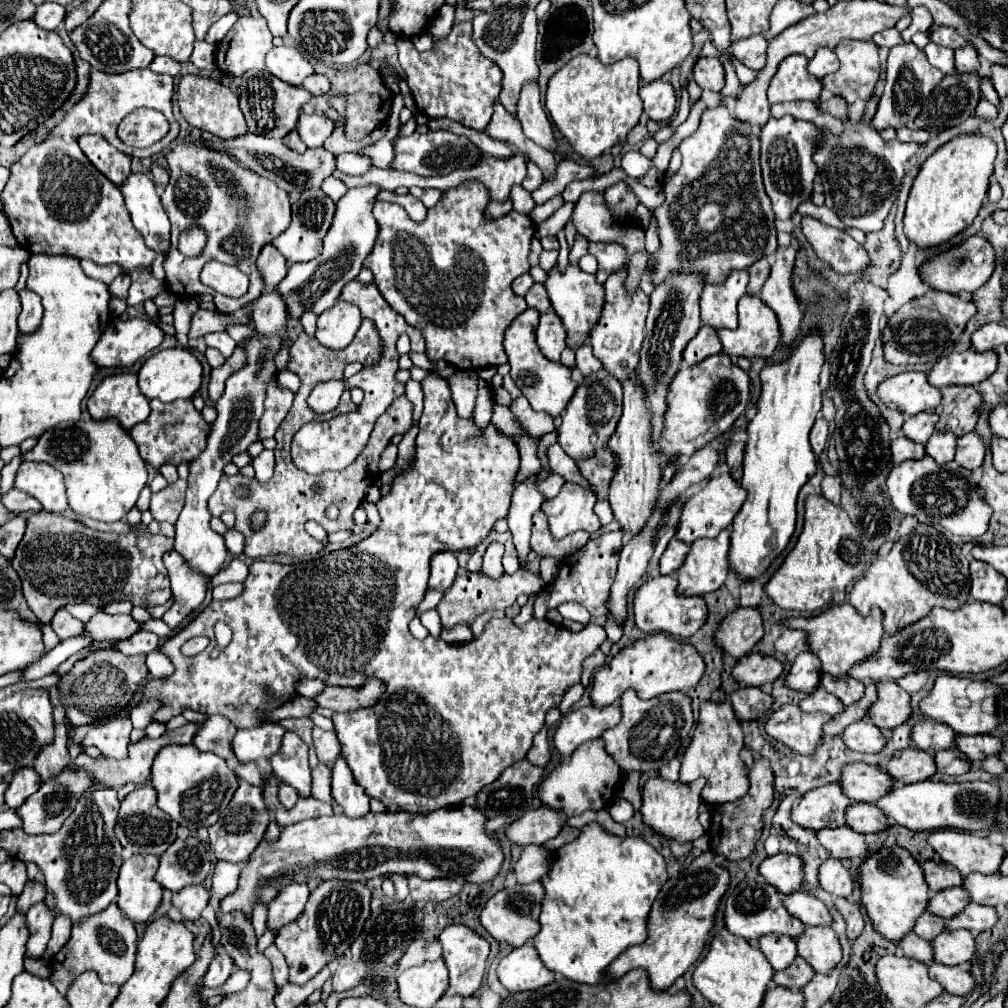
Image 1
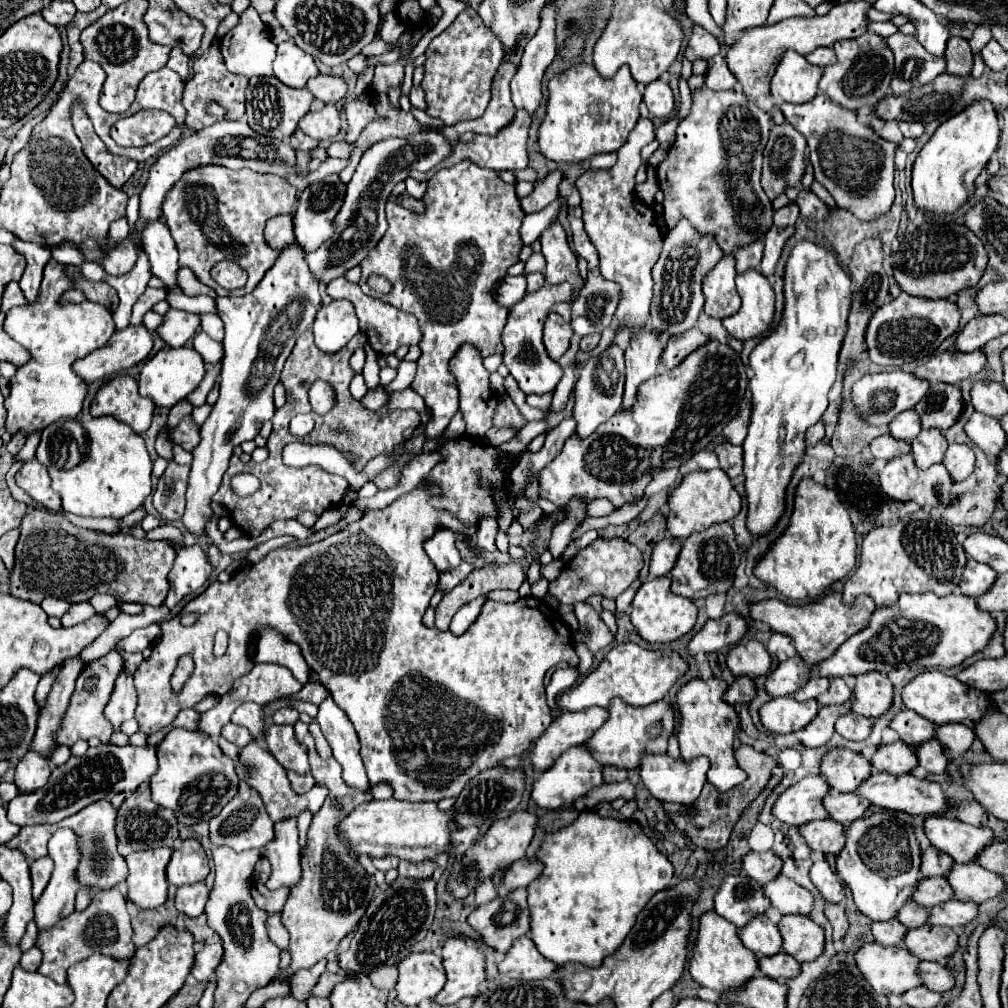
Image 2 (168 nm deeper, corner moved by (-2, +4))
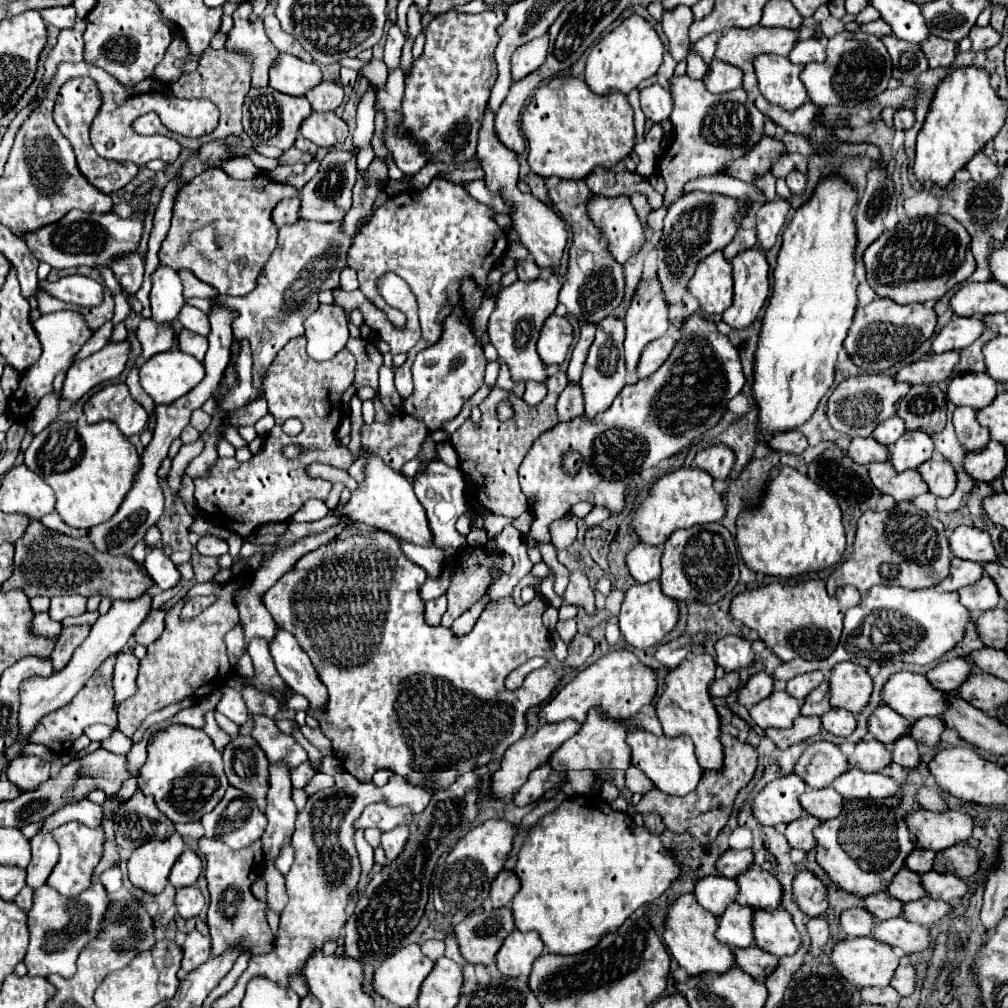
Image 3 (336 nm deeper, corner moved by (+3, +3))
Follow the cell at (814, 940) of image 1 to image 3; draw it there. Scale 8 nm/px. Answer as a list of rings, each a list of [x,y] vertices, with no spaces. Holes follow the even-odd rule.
[[[757,909],[753,913],[753,941],[775,957],[793,955],[801,947],[801,937],[785,909]]]

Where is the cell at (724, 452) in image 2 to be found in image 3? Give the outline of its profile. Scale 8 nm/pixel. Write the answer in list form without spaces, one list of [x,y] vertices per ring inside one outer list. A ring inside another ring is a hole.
[[[709,445],[695,455],[695,465],[715,481],[725,481],[735,465],[735,453],[725,445]]]

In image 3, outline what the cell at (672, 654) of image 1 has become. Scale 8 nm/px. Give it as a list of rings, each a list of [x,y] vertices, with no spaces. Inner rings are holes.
[[[611,651],[581,673],[575,675],[549,703],[541,705],[539,717],[547,723],[557,723],[565,719],[585,721],[585,713],[591,707],[601,707],[603,715],[609,719],[625,719],[639,713],[645,705],[653,701],[657,691],[657,675],[649,667],[641,665],[631,651]]]

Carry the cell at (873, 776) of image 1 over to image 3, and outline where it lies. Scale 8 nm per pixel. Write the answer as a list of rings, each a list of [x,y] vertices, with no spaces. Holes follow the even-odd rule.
[[[829,741],[811,743],[795,763],[795,775],[799,775],[809,787],[823,789],[847,771],[847,757],[837,745]]]

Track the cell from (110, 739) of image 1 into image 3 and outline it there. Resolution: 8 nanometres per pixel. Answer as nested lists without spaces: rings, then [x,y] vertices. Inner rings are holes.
[[[117,653],[117,663],[115,663],[115,677],[113,677],[113,687],[115,687],[115,703],[119,705],[123,699],[129,699],[135,695],[137,685],[137,667],[139,659],[133,653]]]

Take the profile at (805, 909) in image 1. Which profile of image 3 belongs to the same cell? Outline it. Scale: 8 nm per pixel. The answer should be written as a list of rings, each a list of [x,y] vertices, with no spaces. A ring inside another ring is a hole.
[[[751,865],[741,877],[735,879],[739,885],[737,903],[751,909],[779,909],[781,907],[781,885],[759,865]]]

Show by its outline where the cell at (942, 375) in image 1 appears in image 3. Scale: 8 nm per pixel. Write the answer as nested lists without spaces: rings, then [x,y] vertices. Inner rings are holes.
[[[949,351],[949,353],[929,353],[923,359],[905,365],[897,371],[895,381],[905,381],[905,383],[925,383],[925,385],[937,385],[939,381],[947,379],[955,367],[955,363],[959,361],[959,353],[957,351]]]

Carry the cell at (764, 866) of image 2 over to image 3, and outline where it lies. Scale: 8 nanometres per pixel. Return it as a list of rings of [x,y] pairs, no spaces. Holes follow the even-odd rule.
[[[727,849],[725,853],[719,855],[715,867],[721,875],[729,877],[729,879],[735,879],[741,871],[745,871],[747,867],[751,867],[753,863],[753,853],[751,849]]]

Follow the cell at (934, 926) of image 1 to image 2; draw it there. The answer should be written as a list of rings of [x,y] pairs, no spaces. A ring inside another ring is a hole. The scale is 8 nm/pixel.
[[[912,900],[898,912],[898,922],[902,922],[906,928],[920,928],[922,924],[928,924],[928,910]]]

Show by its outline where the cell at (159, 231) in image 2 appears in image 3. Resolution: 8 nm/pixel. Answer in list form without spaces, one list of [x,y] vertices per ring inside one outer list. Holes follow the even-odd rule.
[[[159,265],[153,275],[151,317],[157,319],[157,323],[169,323],[179,315],[183,303],[183,285],[177,271]]]

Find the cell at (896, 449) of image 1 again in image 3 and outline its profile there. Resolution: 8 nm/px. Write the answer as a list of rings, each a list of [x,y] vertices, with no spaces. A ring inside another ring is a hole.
[[[867,437],[867,439],[851,439],[847,455],[859,465],[869,465],[875,461],[885,461],[889,457],[889,451],[873,437]]]

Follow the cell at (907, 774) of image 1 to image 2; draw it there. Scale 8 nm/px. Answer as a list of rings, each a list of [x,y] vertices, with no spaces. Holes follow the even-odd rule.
[[[898,740],[894,744],[882,746],[872,766],[876,772],[888,772],[888,774],[908,774],[918,766],[918,756],[914,756],[914,748],[910,748],[906,742]]]

